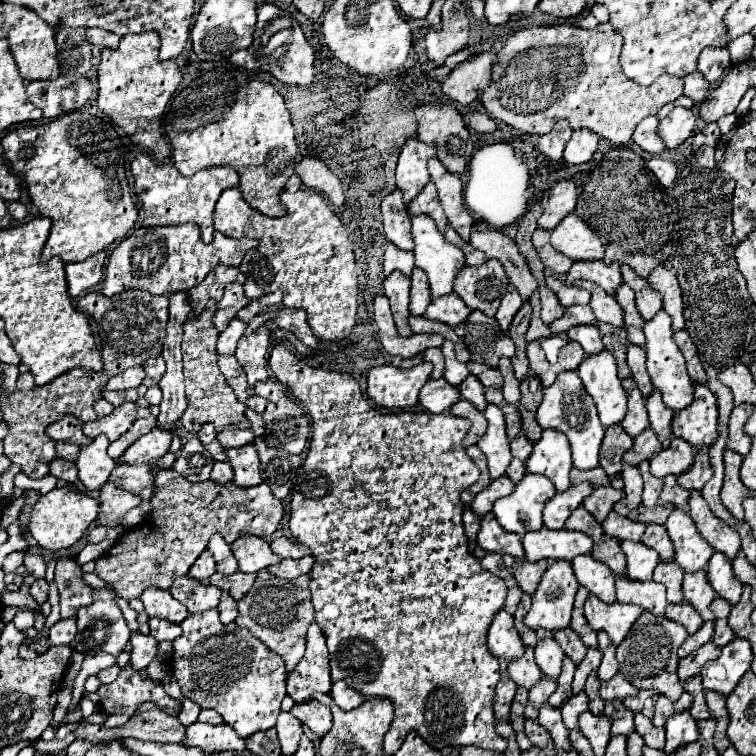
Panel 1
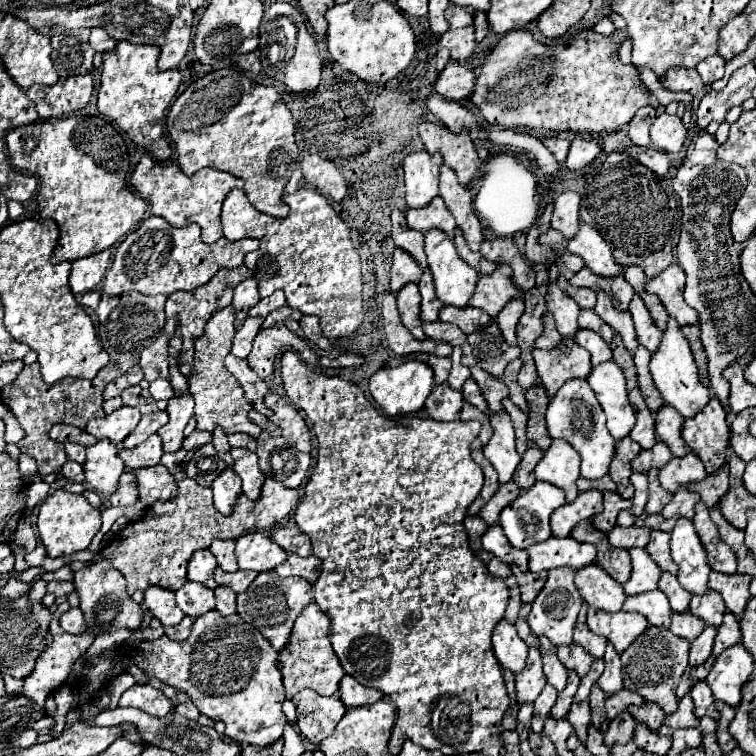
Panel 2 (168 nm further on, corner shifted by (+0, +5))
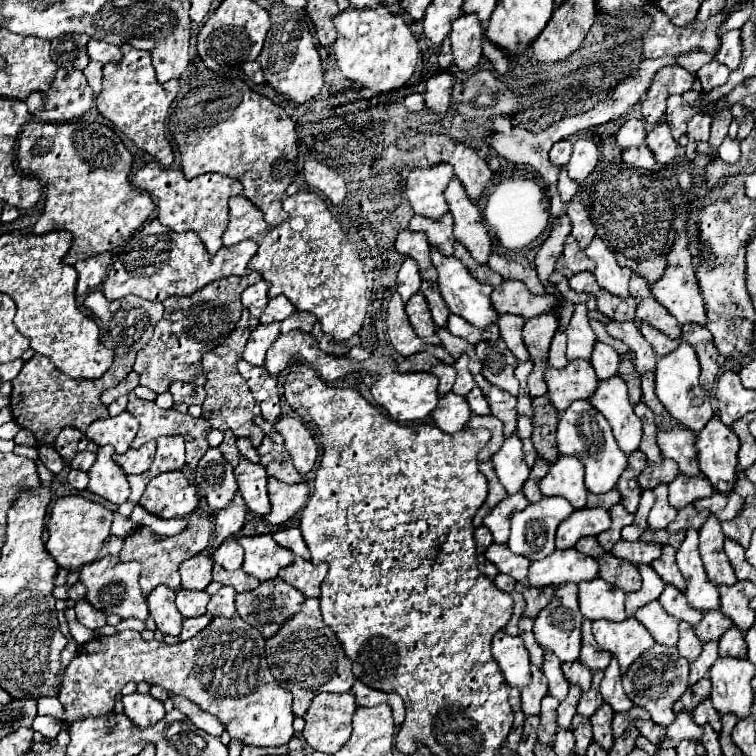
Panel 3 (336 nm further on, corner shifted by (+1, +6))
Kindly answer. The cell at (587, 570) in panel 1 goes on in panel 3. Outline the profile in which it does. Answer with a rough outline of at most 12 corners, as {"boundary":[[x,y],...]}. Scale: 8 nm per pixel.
{"boundary":[[602,578],[578,584],[588,620],[626,620],[624,592]]}

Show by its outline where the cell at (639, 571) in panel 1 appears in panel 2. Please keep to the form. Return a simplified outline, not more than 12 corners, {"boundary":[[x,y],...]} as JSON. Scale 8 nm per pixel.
{"boundary":[[631,549],[633,573],[625,595],[657,589],[659,567],[645,549]]}

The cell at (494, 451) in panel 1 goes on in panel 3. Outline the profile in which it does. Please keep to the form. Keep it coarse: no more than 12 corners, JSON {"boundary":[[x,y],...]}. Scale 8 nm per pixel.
{"boundary":[[516,434],[492,456],[508,494],[522,490],[530,468]]}

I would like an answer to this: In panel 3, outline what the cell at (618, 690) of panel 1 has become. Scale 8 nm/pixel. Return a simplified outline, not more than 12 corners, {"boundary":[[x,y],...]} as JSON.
{"boundary":[[640,706],[614,712],[614,738],[624,734],[636,718],[648,720],[650,714]]}

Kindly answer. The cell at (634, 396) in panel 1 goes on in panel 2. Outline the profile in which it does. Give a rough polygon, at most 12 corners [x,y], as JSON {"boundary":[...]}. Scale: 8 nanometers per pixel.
{"boundary":[[649,409],[637,411],[631,435],[643,449],[657,443],[655,419]]}

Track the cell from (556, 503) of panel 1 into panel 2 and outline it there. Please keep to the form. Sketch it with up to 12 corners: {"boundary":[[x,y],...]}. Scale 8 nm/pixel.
{"boundary":[[599,491],[581,493],[551,515],[555,537],[569,537],[581,521],[603,511]]}

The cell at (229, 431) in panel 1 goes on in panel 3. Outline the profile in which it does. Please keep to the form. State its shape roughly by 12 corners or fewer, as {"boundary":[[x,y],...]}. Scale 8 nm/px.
{"boundary":[[238,438],[240,454],[250,462],[260,460],[250,438]]}

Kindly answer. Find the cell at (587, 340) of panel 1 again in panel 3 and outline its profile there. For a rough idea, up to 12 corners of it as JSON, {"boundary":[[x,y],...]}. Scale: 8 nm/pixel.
{"boundary":[[602,342],[594,344],[590,364],[600,380],[618,374],[620,356]]}

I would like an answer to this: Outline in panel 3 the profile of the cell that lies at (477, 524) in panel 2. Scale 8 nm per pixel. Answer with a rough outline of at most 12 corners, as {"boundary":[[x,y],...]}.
{"boundary":[[486,526],[474,530],[478,558],[484,560],[492,534]]}

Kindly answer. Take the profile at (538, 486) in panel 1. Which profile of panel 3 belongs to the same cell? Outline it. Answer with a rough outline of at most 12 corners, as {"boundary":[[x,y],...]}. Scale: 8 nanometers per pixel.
{"boundary":[[542,496],[510,518],[508,548],[532,562],[554,552],[566,498]]}

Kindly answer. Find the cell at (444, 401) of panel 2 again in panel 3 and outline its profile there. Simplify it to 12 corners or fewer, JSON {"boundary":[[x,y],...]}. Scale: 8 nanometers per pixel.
{"boundary":[[444,394],[432,412],[444,432],[462,430],[472,412],[466,398]]}

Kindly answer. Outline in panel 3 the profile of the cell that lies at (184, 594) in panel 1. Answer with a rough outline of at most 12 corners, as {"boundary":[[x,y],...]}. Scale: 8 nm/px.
{"boundary":[[178,590],[176,608],[184,618],[206,614],[204,590]]}

